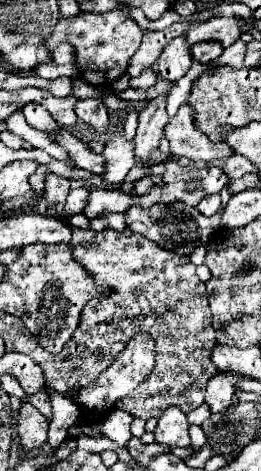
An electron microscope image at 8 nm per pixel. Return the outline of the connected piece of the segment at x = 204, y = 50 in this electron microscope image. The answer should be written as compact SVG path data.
M205 40L201 44L193 44L193 58L201 64L209 64L221 54L223 54L223 48L221 44L217 44L217 40Z

